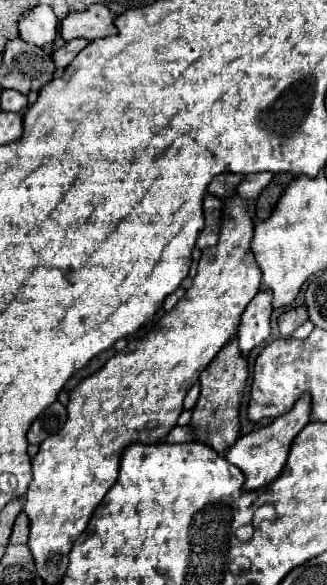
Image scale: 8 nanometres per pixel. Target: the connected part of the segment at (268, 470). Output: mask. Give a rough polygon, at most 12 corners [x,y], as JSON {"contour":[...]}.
{"contour":[[310,396],[288,414],[240,436],[226,460],[244,490],[282,474],[296,434],[310,422]]}

